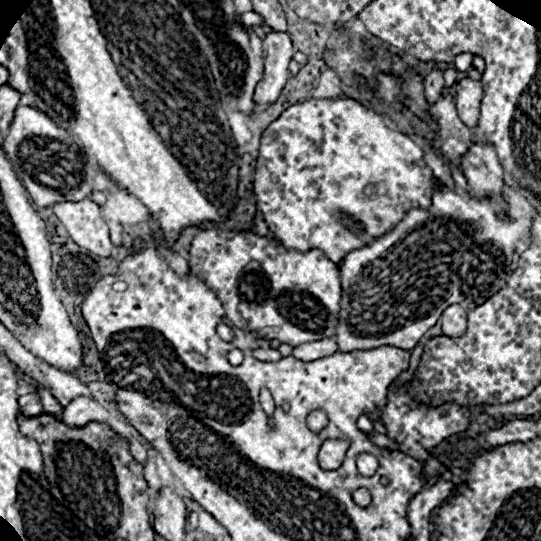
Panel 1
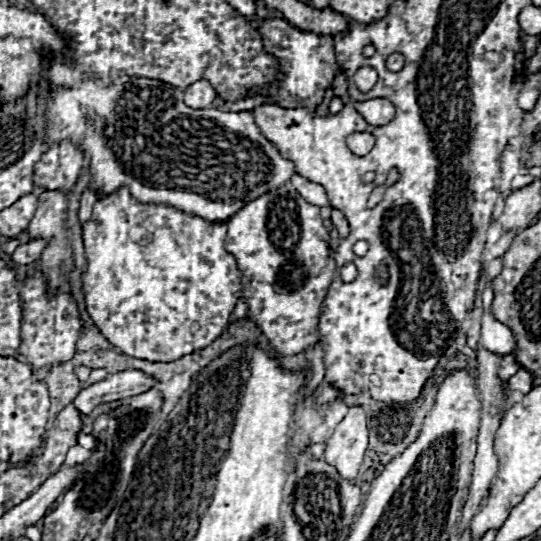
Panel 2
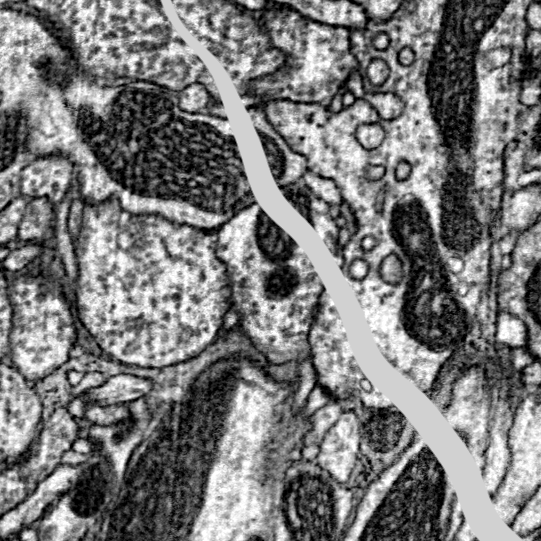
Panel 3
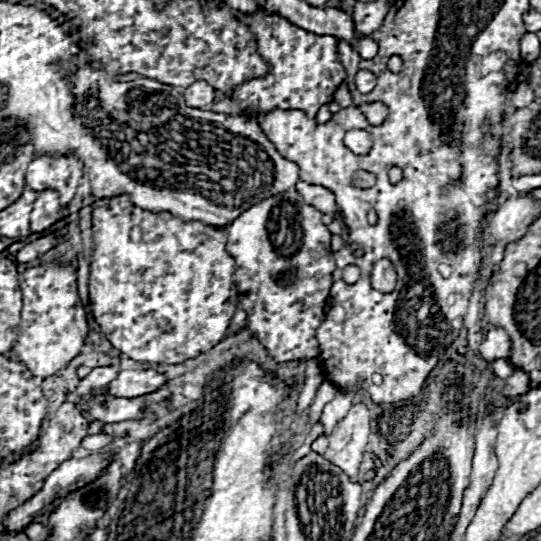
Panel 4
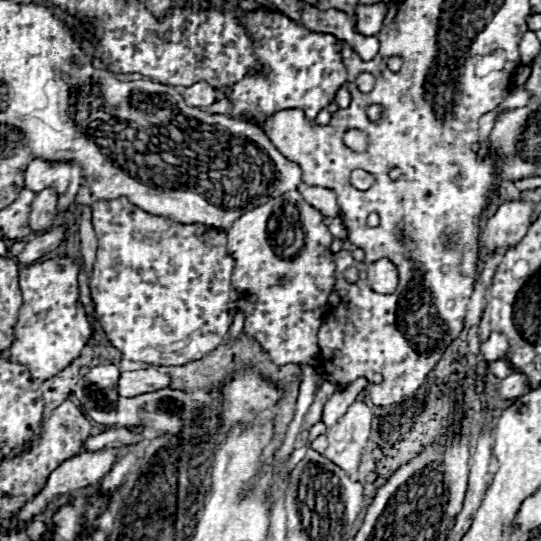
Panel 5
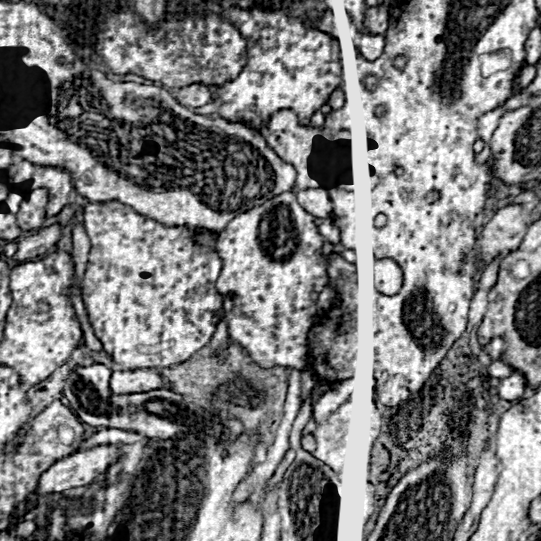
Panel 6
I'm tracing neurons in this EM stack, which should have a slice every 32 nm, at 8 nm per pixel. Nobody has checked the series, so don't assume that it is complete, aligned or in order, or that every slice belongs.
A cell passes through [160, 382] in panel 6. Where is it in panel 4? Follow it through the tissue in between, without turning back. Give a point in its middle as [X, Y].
[130, 384]

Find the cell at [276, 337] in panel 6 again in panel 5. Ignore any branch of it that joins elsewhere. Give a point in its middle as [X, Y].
[284, 271]

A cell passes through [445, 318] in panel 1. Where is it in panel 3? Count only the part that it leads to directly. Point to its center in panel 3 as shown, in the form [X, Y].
[196, 96]

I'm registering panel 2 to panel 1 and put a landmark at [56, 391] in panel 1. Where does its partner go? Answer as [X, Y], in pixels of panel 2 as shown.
[497, 368]

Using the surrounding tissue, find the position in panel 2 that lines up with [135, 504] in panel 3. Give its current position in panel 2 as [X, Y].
[143, 499]

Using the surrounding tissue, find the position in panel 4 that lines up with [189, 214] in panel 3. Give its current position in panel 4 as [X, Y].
[199, 207]

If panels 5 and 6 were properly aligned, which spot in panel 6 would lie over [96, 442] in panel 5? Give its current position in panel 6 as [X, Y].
[87, 443]

